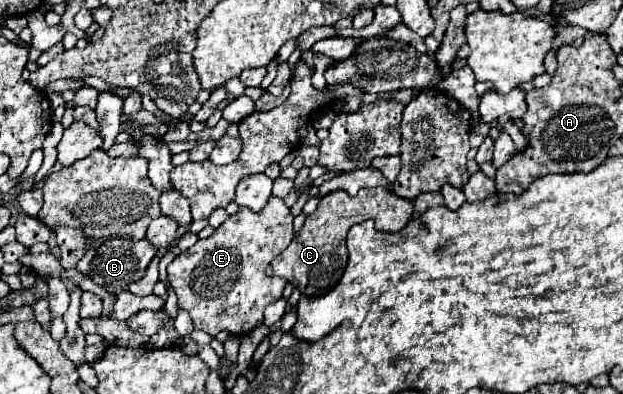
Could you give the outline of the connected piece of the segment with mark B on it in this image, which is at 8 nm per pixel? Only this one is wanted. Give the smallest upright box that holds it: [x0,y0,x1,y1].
[88,239,156,293]

